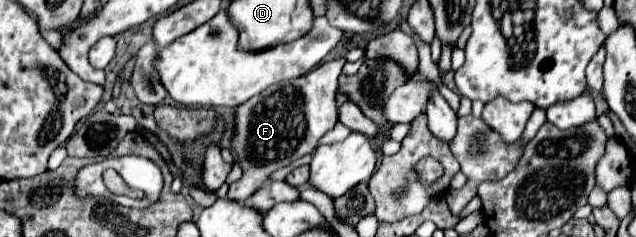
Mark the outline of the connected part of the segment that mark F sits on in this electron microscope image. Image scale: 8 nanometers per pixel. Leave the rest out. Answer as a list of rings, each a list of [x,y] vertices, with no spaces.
[[[345,59],[325,61],[313,71],[293,81],[275,83],[263,93],[251,97],[245,105],[237,107],[237,129],[233,137],[233,151],[237,163],[243,165],[243,177],[229,185],[227,199],[243,203],[253,195],[273,171],[293,165],[307,153],[313,153],[319,145],[319,139],[331,131],[337,123],[337,79]]]

